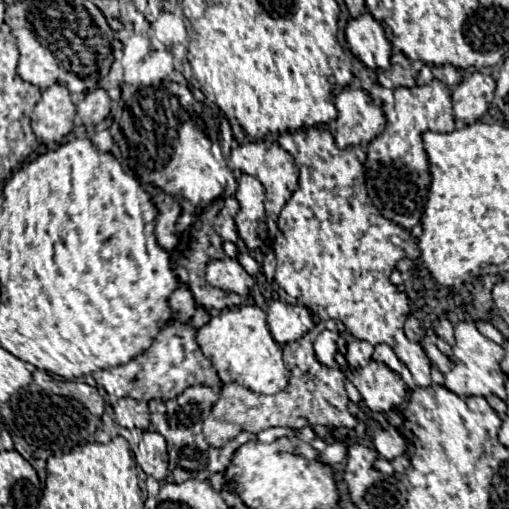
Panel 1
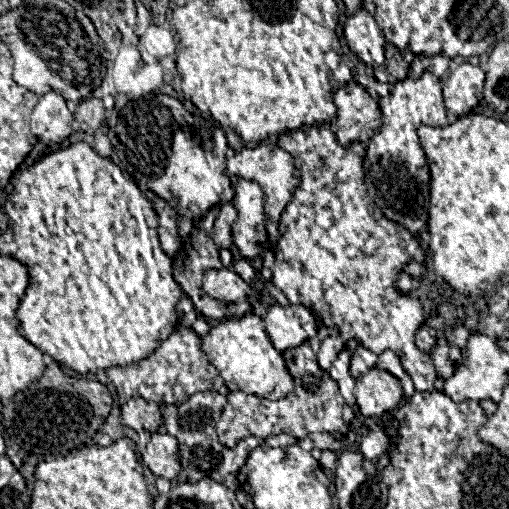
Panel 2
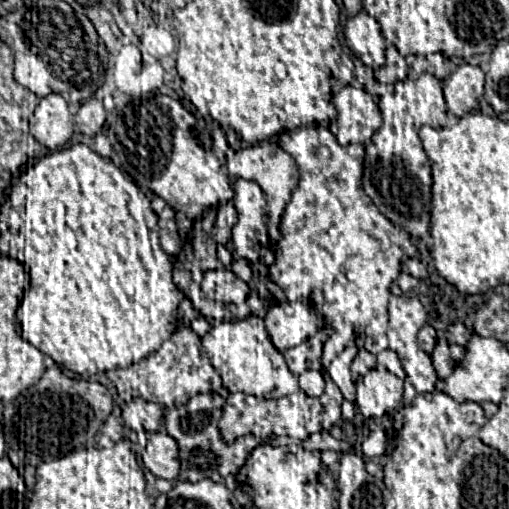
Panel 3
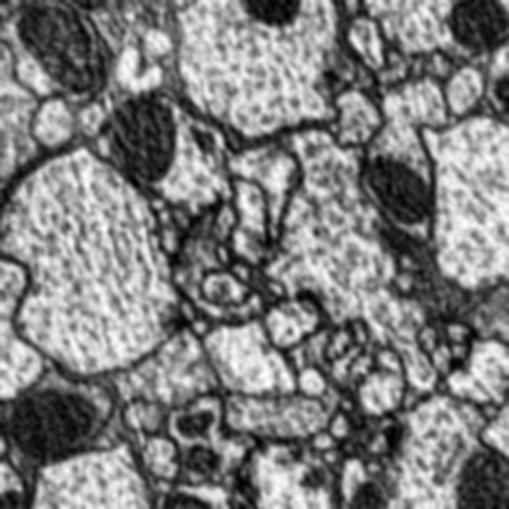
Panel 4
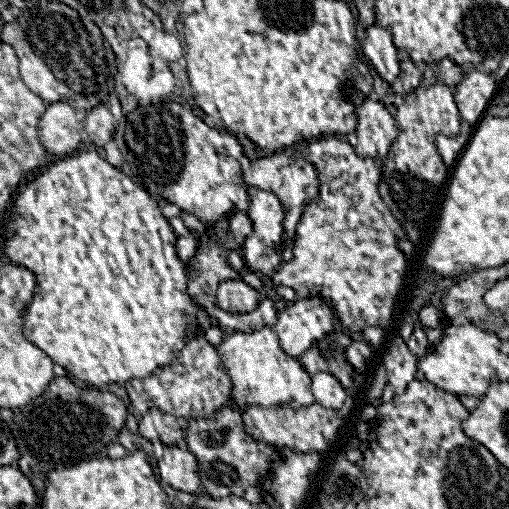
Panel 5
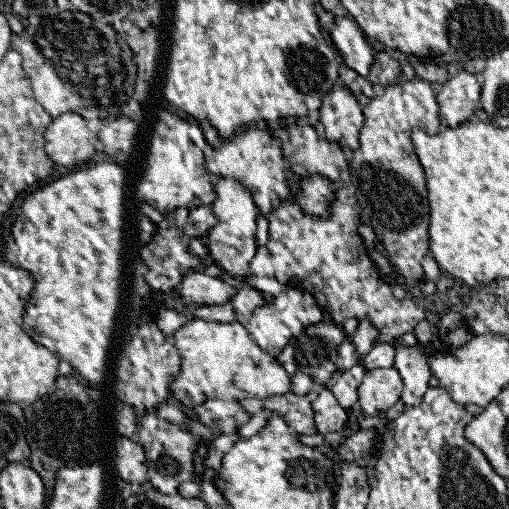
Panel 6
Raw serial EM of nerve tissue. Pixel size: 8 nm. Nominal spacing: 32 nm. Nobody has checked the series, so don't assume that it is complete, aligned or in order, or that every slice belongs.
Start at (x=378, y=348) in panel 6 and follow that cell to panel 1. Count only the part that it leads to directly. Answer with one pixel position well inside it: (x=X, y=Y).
(x=384, y=354)

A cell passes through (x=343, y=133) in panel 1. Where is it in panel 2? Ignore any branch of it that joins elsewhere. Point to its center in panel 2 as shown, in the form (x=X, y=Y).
(x=358, y=115)

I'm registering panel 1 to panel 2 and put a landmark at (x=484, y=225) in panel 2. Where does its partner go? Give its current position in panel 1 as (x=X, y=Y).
(x=478, y=223)

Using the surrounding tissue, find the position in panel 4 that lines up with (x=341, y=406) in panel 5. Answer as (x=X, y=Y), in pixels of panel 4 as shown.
(x=322, y=395)

